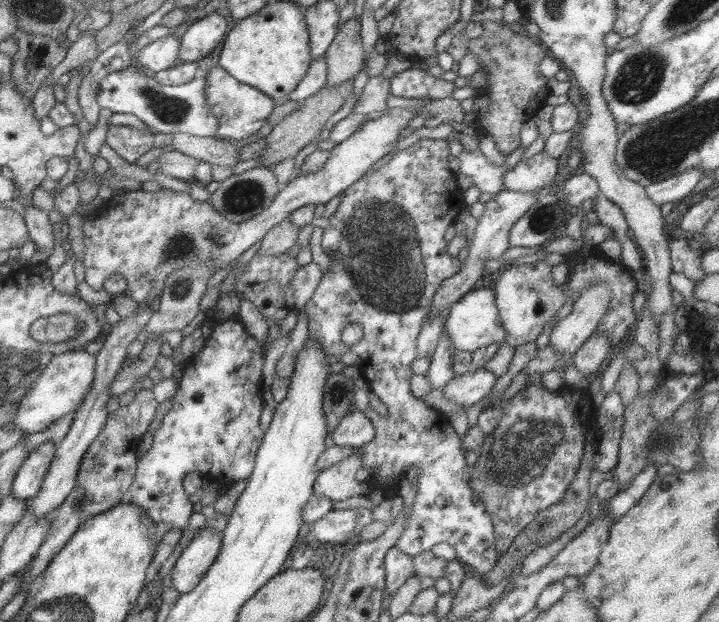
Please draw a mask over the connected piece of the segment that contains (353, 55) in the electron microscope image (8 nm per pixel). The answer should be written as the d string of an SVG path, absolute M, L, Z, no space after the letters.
M355 16L337 26L337 32L324 54L327 64L326 88L336 88L361 70L364 50L359 27L359 18Z

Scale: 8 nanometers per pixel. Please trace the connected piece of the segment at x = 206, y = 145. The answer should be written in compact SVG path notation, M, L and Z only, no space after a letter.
M174 133L172 136L170 145L176 152L209 163L210 166L233 167L239 161L237 157L239 147L235 146L234 142L181 133Z

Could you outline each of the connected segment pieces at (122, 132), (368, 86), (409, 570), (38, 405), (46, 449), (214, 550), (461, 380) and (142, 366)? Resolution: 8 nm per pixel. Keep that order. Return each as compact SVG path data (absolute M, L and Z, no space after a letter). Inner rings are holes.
M108 126L103 144L107 144L124 162L134 163L152 148L153 136L149 132L129 126Z
M383 75L369 77L353 107L355 115L367 115L369 112L385 109L385 100L390 94L390 82Z
M395 546L384 554L384 587L390 593L389 599L402 587L406 579L414 575L413 558L401 552Z
M83 348L53 355L36 380L31 383L29 391L17 403L10 423L27 434L43 431L65 413L77 408L94 380L94 369L95 356Z
M49 440L49 442L39 444L37 448L33 448L27 454L13 479L13 486L11 487L13 498L29 501L37 495L43 477L50 468L51 459L55 455L55 448L55 442Z
M203 528L194 534L171 569L171 586L179 595L190 592L200 581L221 547L221 534Z
M483 367L475 370L470 368L463 374L453 376L451 381L442 387L443 398L447 398L447 402L470 407L493 388L498 380L494 375Z
M160 336L155 337L159 337L159 339L153 339L145 342L145 347L141 349L141 353L139 353L139 355L136 357L127 357L127 359L123 361L123 366L121 366L120 370L117 370L118 374L115 374L109 385L107 385L111 396L121 396L124 392L127 392L129 389L133 388L135 381L141 381L141 379L147 376L149 369L154 366L155 360L157 356L159 356L162 341L165 341L162 340Z

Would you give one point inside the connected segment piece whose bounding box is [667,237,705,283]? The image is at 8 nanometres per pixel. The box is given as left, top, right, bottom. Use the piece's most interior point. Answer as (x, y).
(683, 258)

